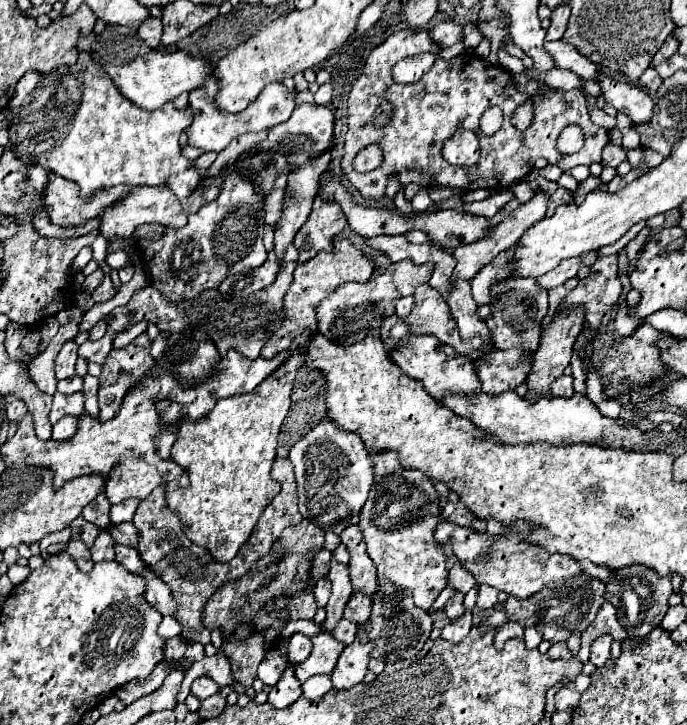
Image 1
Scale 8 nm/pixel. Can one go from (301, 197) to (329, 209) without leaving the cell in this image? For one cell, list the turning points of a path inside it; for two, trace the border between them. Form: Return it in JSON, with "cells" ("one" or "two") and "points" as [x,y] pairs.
{"cells":"two","points":[[293,244],[298,230],[300,230],[308,216],[310,216],[314,200],[319,193]]}

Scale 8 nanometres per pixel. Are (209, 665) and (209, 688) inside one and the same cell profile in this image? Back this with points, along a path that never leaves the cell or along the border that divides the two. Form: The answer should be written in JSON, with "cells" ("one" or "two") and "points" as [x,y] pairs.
{"cells":"two","points":[[192,694],[192,684],[198,678],[203,678],[204,676],[213,678],[214,682],[217,682],[221,687]]}

